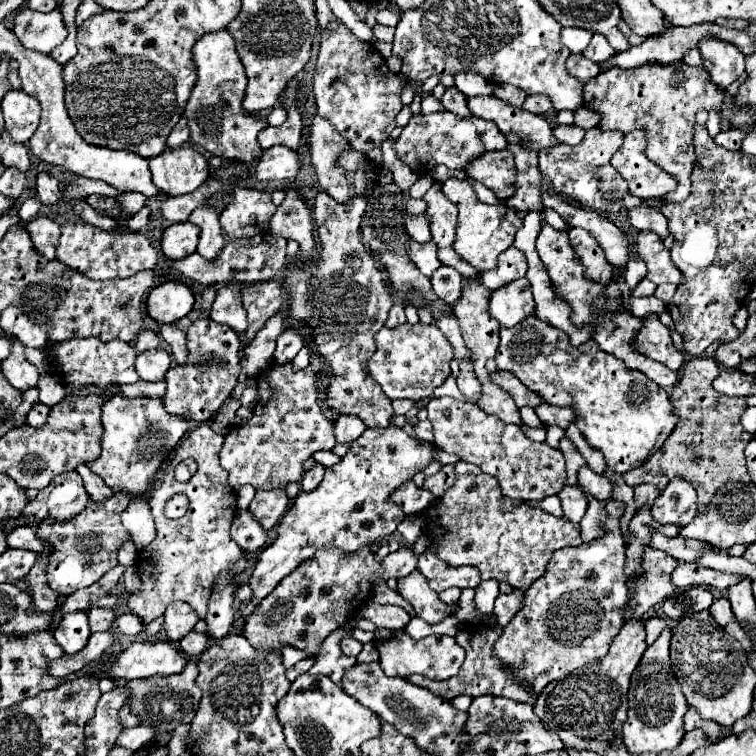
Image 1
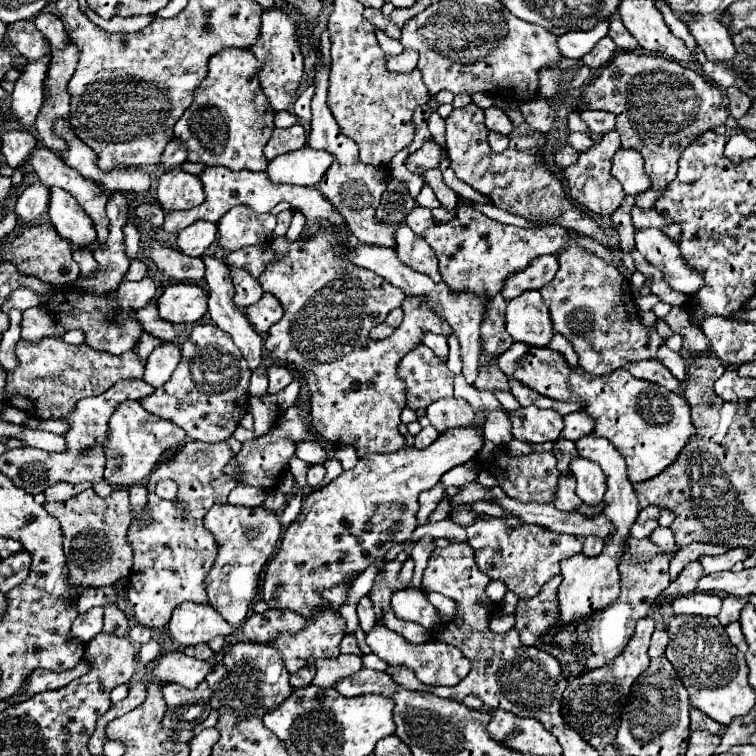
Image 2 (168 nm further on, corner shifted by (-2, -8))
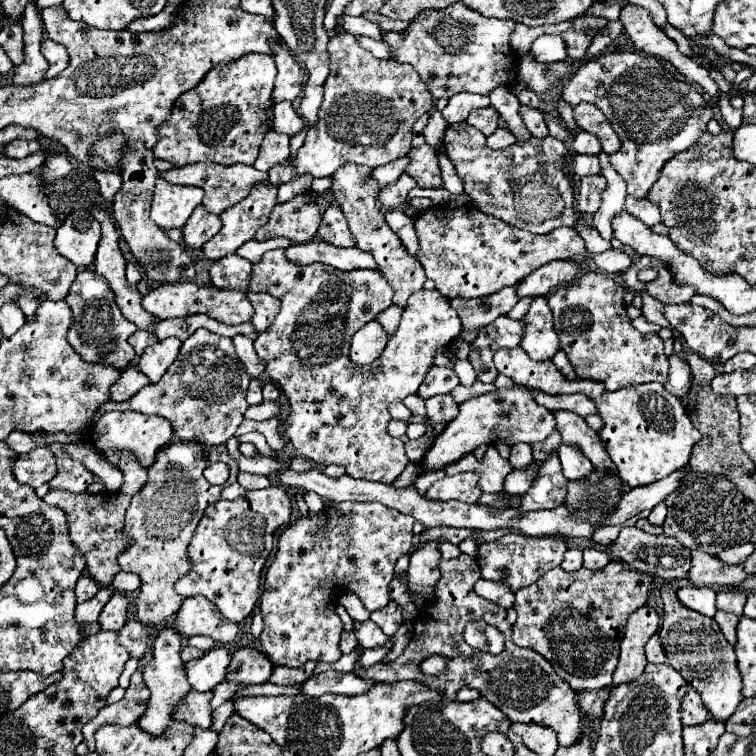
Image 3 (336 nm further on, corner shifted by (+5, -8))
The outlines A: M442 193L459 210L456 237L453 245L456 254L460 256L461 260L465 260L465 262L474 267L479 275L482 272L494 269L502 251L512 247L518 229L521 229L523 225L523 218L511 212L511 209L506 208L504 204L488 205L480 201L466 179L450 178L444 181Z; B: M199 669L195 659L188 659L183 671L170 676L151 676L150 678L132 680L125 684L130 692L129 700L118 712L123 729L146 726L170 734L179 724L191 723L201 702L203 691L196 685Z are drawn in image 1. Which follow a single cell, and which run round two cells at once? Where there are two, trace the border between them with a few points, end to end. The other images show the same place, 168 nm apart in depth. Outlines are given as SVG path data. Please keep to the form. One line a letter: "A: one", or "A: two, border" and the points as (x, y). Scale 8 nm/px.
A: one
B: two, border (127, 703), (130, 704), (130, 710), (139, 718), (141, 724)

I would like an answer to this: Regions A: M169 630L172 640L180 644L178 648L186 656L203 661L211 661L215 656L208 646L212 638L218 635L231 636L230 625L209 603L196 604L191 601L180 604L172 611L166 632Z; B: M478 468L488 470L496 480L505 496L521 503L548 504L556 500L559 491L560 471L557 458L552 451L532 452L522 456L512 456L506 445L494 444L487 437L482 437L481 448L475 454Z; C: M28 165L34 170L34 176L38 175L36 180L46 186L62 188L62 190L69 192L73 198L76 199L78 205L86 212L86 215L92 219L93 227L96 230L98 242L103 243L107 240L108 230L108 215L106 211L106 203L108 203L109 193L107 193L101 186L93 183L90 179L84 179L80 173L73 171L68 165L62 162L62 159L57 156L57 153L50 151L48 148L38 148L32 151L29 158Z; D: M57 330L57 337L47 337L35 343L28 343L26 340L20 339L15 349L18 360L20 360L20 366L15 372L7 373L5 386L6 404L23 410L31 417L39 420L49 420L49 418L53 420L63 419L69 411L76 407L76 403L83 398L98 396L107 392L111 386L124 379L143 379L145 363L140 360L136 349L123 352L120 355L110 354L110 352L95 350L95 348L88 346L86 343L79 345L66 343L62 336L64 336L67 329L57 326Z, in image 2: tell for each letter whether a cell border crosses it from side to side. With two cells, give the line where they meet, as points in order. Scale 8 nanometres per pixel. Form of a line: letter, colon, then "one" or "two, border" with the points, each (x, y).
A: two, border (207, 643), (187, 645), (180, 648)
B: one
C: one
D: one

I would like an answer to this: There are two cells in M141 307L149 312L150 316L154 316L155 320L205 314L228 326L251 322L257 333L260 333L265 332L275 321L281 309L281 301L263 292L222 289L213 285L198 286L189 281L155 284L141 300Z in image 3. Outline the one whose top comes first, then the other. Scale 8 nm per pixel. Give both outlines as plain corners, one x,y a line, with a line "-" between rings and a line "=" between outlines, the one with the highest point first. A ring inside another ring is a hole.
191,281
155,284
141,300
141,307
149,312
150,316
154,316
155,320
205,314
228,326
250,322
254,313
248,291
222,289
213,285
198,286
=
248,291
248,297
254,309
250,322
257,330
257,333
265,332
273,324
275,317
278,316
281,309
281,301
263,292

